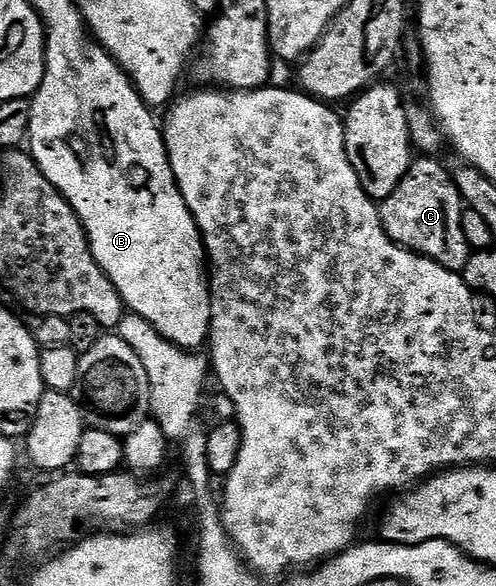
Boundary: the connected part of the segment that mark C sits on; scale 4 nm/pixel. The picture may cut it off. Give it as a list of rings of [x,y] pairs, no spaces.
[[[421,156],[409,165],[399,188],[379,206],[381,223],[395,245],[435,260],[448,270],[464,271],[470,256],[467,236],[463,236],[463,203],[452,173],[433,156]]]

